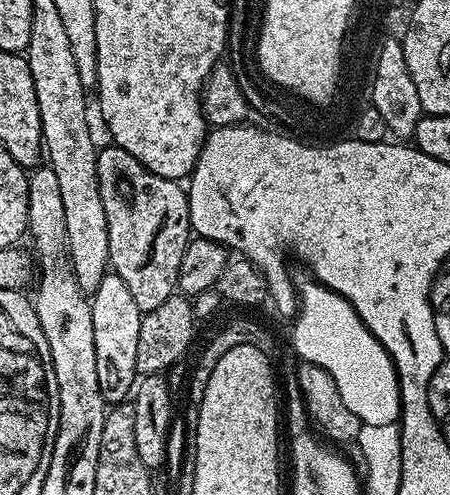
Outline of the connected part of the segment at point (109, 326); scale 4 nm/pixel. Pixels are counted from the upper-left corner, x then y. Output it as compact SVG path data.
M110 273L99 281L99 289L95 289L91 297L91 325L95 333L95 373L99 373L99 389L106 404L126 402L138 382L135 353L139 345L142 314L123 277Z

